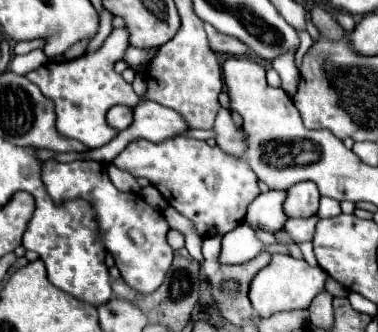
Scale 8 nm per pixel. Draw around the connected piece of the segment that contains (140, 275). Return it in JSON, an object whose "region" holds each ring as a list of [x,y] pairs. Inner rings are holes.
{"region":[[[50,159],[42,167],[42,181],[54,203],[80,197],[94,205],[104,245],[114,255],[116,267],[130,287],[140,293],[152,293],[162,285],[164,275],[174,259],[174,249],[166,241],[170,227],[164,221],[162,211],[150,207],[140,193],[118,191],[110,181],[104,163],[100,161],[80,159],[72,163],[60,163]]]}

